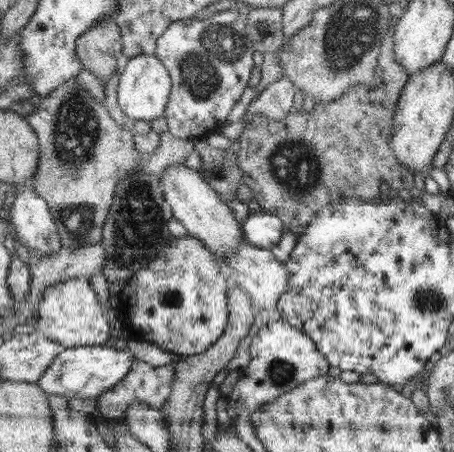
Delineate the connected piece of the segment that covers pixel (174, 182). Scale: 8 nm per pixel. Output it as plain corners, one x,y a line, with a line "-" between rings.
184,163
169,167
162,176
161,184
176,220
185,226
188,234
200,238
213,252
228,259
226,256
236,251
236,248
245,241
242,222
236,218
231,206
219,198
218,192
199,171
189,168

